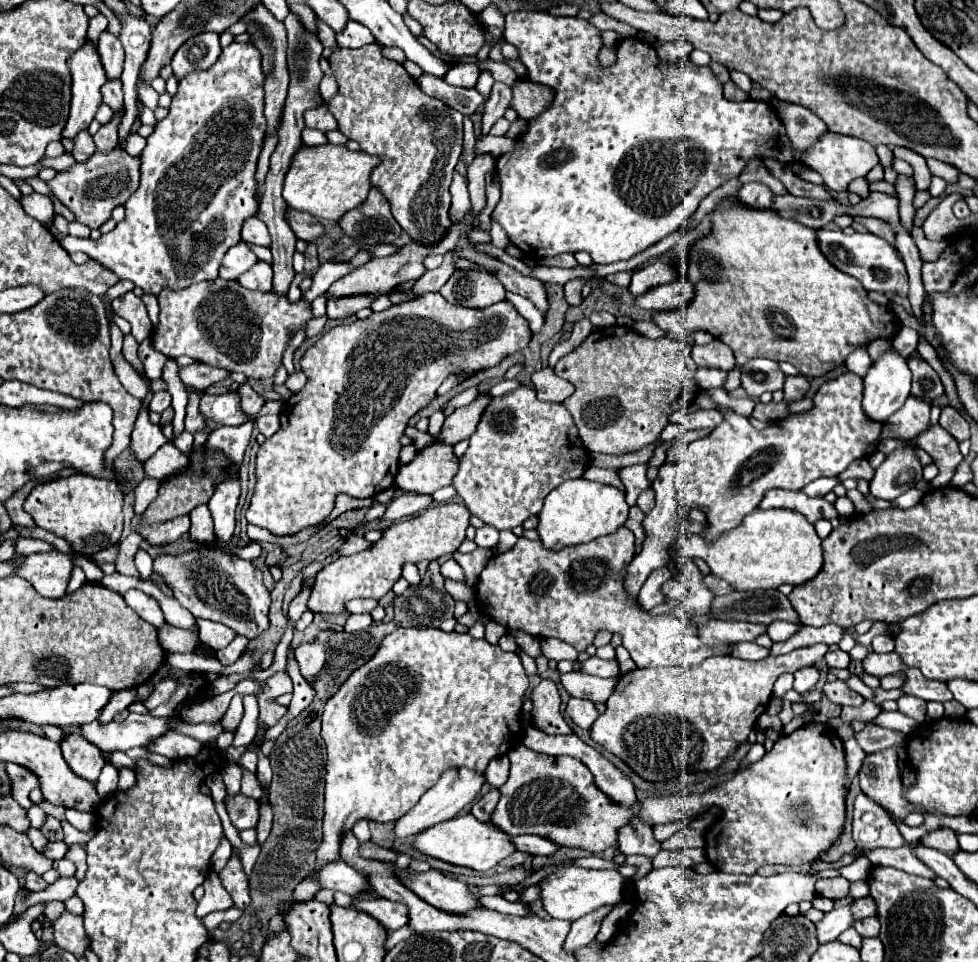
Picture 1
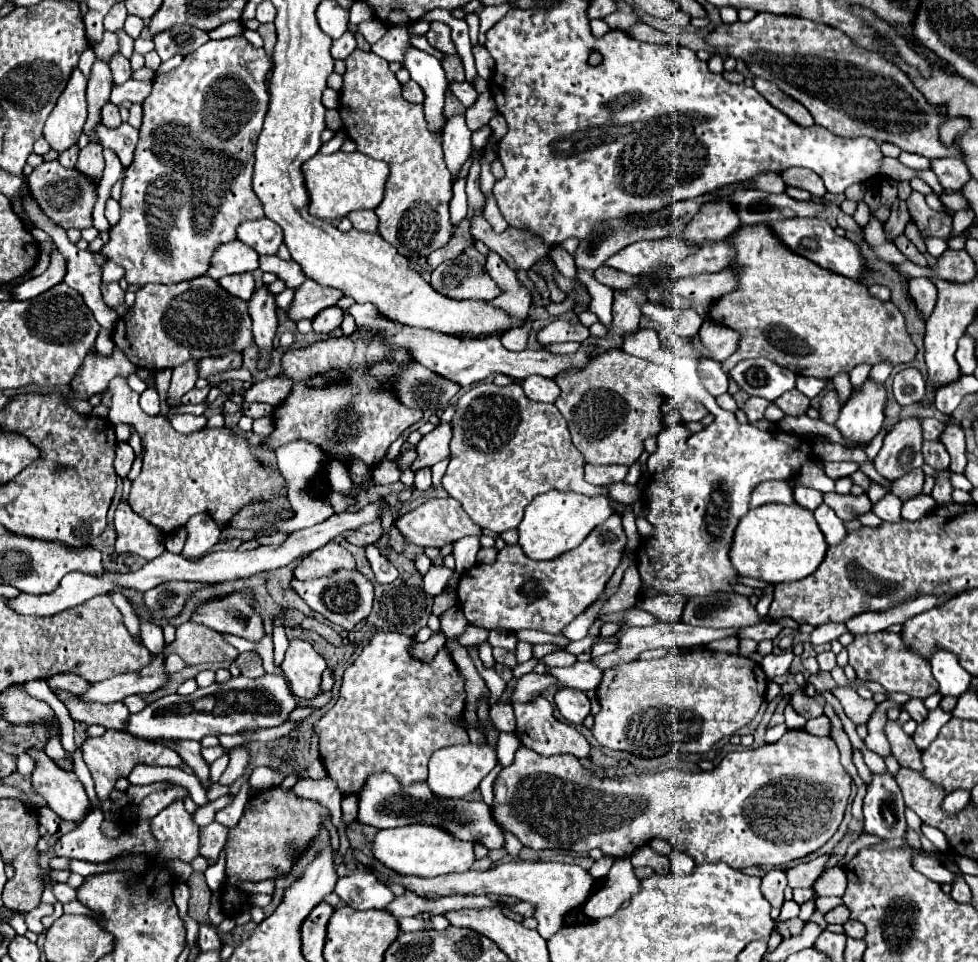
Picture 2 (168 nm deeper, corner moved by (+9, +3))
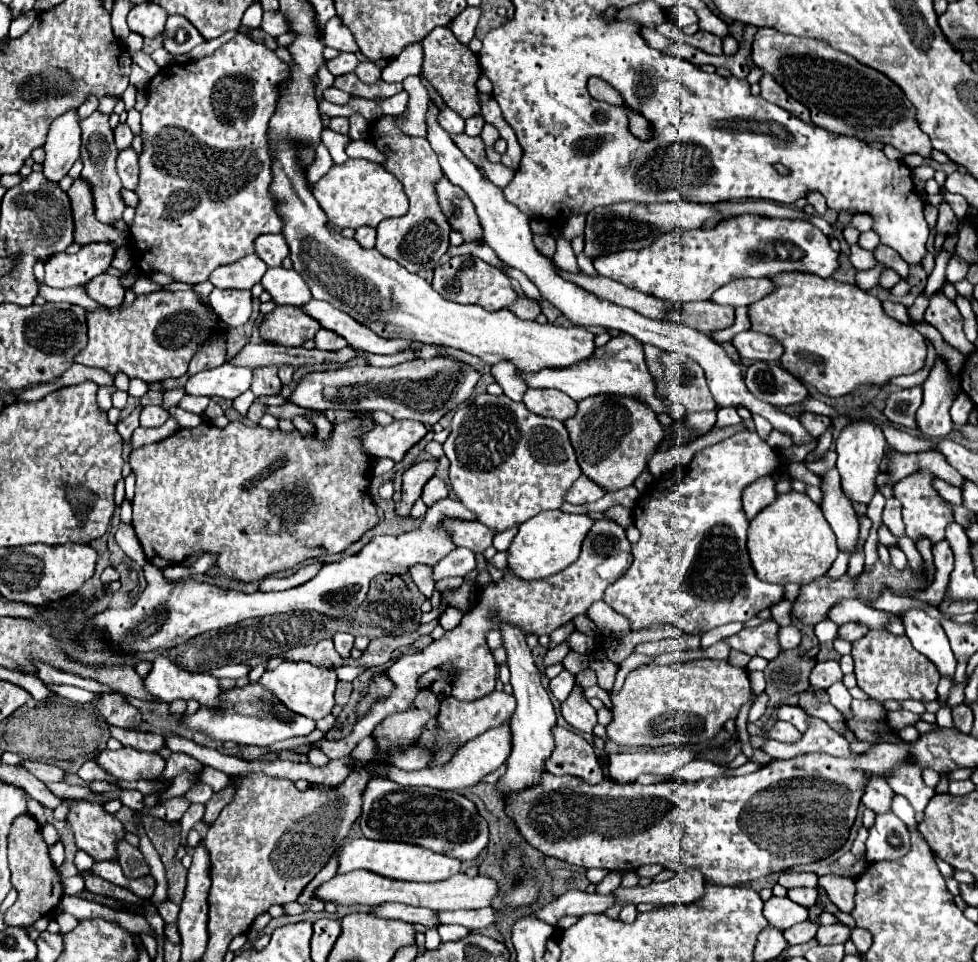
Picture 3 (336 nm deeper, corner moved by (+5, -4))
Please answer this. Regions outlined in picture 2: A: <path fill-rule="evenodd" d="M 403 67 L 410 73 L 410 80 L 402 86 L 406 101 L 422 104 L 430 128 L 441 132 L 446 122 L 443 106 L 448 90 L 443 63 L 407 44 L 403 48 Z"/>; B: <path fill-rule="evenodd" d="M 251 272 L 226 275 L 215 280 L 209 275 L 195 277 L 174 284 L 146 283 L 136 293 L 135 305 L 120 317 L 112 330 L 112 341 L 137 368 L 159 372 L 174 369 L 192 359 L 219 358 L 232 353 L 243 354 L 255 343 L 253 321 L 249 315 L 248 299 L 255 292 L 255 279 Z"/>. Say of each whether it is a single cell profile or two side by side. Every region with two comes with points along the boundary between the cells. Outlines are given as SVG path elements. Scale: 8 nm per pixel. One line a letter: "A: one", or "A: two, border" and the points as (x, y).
A: two, border (410, 80), (414, 80), (422, 88), (424, 96), (422, 104)
B: two, border (218, 280), (227, 291), (247, 300)

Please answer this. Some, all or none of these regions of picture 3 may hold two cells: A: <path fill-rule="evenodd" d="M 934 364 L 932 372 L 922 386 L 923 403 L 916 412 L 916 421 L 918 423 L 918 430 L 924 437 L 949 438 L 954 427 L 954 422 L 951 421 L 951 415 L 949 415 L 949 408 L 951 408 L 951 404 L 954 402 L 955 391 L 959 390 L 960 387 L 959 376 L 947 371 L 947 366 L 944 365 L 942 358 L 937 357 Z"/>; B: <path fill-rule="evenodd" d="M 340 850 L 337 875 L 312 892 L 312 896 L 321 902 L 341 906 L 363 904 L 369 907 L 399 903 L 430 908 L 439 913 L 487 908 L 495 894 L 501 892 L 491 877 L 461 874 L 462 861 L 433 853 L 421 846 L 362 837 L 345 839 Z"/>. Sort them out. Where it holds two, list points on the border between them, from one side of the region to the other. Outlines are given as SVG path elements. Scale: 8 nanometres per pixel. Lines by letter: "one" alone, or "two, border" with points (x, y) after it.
A: one
B: two, border (458, 873), (431, 882), (393, 880), (365, 869), (337, 875)

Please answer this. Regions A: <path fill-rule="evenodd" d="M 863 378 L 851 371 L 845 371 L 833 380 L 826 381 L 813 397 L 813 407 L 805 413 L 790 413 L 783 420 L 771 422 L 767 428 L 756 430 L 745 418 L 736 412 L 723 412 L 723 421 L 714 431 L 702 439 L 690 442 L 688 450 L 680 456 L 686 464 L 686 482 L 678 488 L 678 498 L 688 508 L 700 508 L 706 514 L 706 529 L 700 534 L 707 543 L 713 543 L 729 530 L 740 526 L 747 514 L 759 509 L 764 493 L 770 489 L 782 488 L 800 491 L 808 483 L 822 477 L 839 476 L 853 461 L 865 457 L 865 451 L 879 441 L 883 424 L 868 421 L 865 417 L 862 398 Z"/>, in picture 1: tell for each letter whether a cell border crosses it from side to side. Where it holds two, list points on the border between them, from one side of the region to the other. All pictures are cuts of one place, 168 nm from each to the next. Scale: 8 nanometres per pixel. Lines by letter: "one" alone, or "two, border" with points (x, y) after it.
A: one

